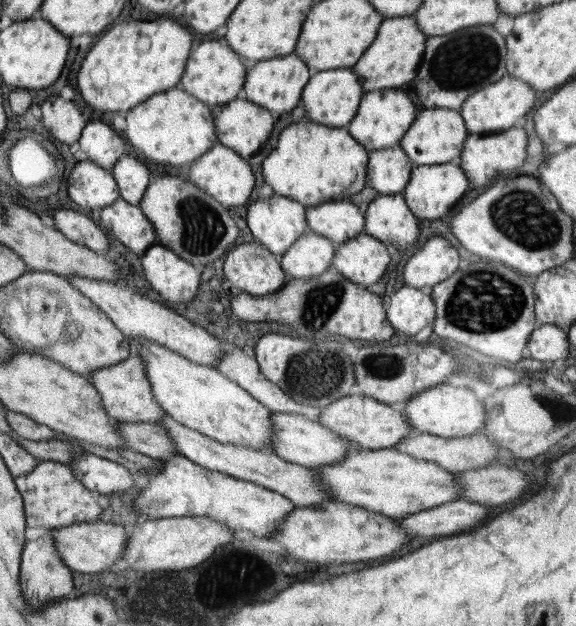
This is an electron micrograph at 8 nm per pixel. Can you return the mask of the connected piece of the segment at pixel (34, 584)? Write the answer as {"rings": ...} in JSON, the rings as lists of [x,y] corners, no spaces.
{"rings":[[[51,533],[42,537],[28,541],[24,546],[22,576],[23,594],[29,606],[33,610],[39,610],[44,604],[51,601],[61,600],[72,591],[72,568],[68,567],[60,557],[56,541]]]}

